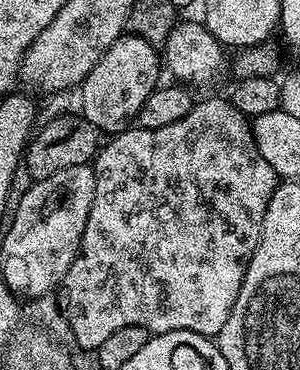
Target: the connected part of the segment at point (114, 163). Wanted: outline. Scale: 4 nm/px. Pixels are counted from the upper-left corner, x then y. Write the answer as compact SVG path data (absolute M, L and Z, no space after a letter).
M208 97L205 101L197 100L186 115L186 119L170 123L170 127L157 129L129 127L109 136L99 146L92 170L94 203L90 203L90 215L86 219L80 250L76 252L74 263L66 271L58 286L60 311L70 323L70 331L74 331L76 342L83 349L95 351L102 347L102 343L106 343L108 336L118 331L118 327L142 327L152 335L170 331L194 331L203 337L219 338L222 327L226 327L226 319L230 319L230 311L234 311L234 299L238 299L238 291L242 291L248 261L254 255L258 239L262 235L266 207L278 184L273 167L270 167L270 163L266 163L262 152L256 146L249 118L239 113L231 100L224 98L223 101L220 97Z

